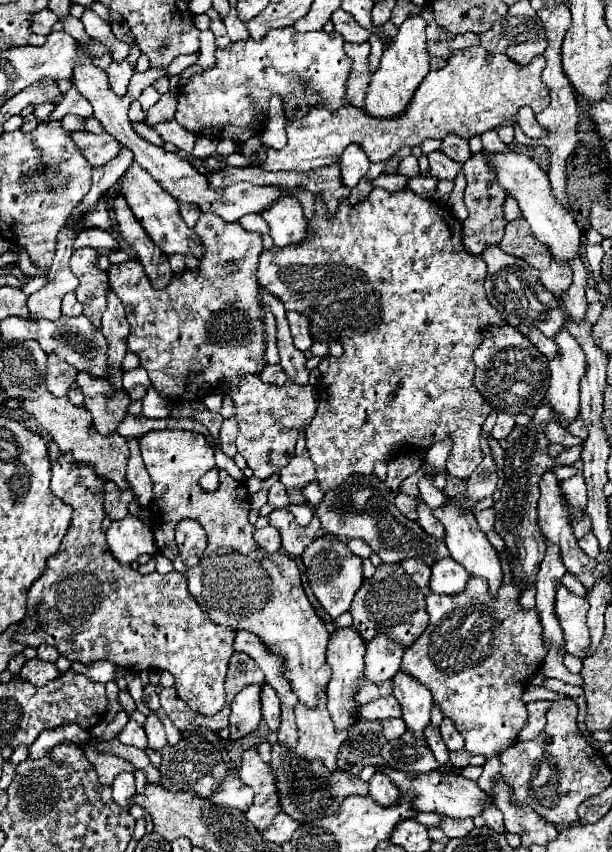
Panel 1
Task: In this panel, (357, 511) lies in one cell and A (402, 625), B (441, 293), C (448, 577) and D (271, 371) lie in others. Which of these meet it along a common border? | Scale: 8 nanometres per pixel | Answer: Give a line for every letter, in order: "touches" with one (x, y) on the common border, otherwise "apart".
A: touches (390, 563)
B: touches (346, 478)
C: touches (440, 559)
D: apart

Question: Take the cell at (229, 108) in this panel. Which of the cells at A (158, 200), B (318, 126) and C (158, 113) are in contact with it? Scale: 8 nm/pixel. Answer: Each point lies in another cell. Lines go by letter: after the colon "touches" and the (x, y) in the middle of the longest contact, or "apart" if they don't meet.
A: apart
B: touches (319, 107)
C: touches (176, 105)

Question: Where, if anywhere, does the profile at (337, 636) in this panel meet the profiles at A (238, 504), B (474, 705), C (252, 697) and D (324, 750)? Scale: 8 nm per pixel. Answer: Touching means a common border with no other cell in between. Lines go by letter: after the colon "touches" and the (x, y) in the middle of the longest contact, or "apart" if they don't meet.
A: touches (328, 662)
B: apart
C: apart
D: touches (330, 715)

